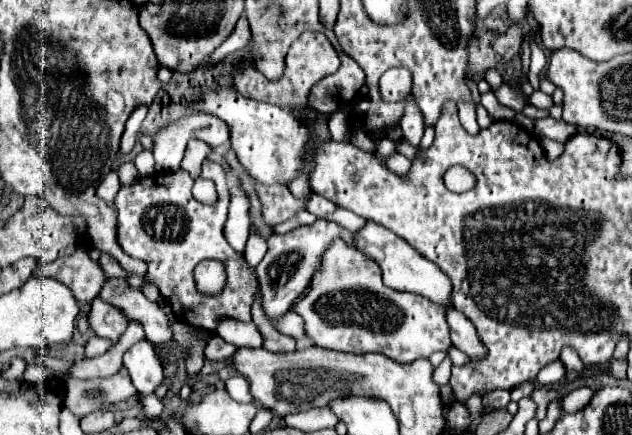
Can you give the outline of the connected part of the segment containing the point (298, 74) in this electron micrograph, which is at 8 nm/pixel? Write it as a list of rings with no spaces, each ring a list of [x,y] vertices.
[[[303,32],[303,36],[299,36],[293,42],[293,46],[285,58],[285,72],[281,78],[269,80],[261,72],[257,72],[257,68],[253,68],[253,64],[249,60],[241,60],[233,68],[233,84],[235,84],[235,90],[245,98],[277,104],[277,106],[289,108],[289,110],[303,110],[309,104],[307,102],[309,86],[319,82],[323,76],[333,74],[335,70],[337,70],[337,52],[331,46],[331,42],[327,40],[327,36],[319,34],[319,32]]]

